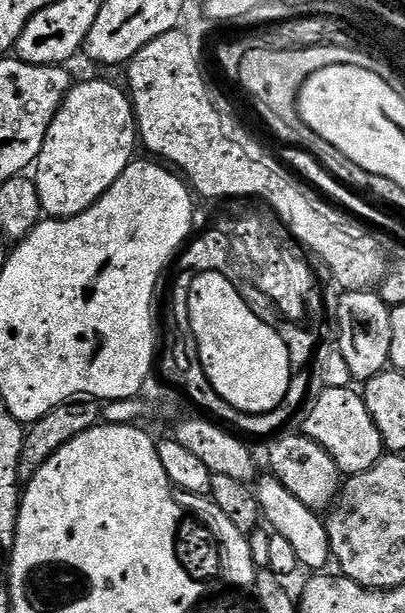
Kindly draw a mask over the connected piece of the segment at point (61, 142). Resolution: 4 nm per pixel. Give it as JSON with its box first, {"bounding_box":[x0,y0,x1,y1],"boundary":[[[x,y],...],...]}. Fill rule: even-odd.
{"bounding_box":[32,81,136,219],"boundary":[[[86,81],[83,85],[75,84],[64,99],[60,111],[56,111],[52,127],[48,127],[44,147],[40,147],[40,155],[32,173],[36,187],[40,191],[43,214],[47,218],[57,219],[75,217],[88,211],[88,207],[97,203],[109,191],[112,183],[116,183],[116,179],[120,179],[122,172],[135,160],[134,141],[136,145],[134,107],[123,90],[121,93],[110,81]]]}

